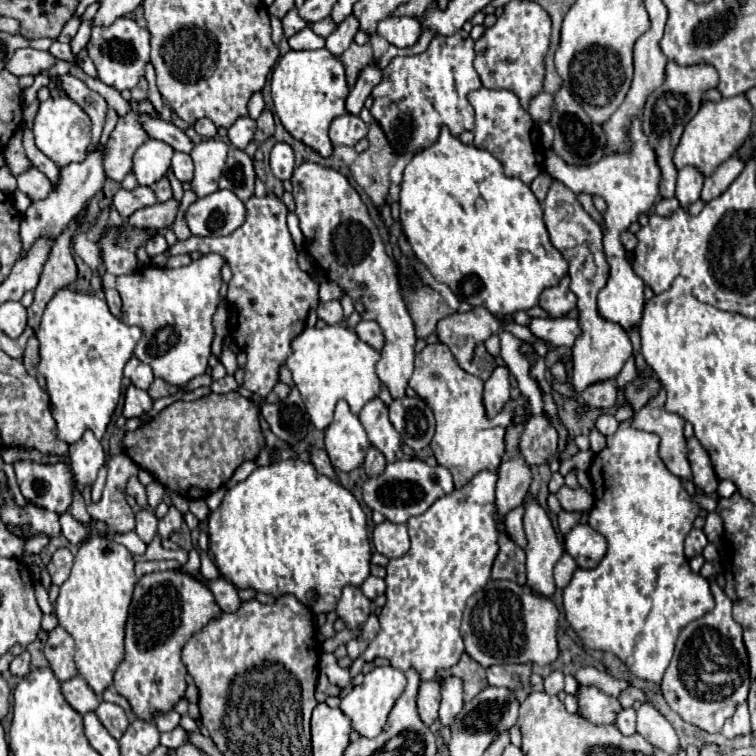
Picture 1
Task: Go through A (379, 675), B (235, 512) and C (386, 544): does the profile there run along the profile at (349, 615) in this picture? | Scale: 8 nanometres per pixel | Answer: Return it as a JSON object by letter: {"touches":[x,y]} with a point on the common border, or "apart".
{"A":"apart","B":{"touches":[342,591]},"C":"apart"}

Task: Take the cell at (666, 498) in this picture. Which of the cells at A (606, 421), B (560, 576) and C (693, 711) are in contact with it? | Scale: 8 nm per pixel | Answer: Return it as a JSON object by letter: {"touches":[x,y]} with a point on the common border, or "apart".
{"A":{"touches":[615,430]},"B":{"touches":[571,579]},"C":{"touches":[685,626]}}

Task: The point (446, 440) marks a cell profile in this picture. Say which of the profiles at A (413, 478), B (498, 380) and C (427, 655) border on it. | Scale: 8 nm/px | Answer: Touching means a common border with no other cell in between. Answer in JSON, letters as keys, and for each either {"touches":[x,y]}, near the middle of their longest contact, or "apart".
{"A":{"touches":[449,473]},"B":{"touches":[484,407]},"C":{"touches":[476,475]}}

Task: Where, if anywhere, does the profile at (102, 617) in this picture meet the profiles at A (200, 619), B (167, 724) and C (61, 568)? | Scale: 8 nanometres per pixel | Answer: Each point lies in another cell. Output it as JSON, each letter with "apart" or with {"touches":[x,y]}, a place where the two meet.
{"A":{"touches":[124,632]},"B":"apart","C":{"touches":[70,570]}}

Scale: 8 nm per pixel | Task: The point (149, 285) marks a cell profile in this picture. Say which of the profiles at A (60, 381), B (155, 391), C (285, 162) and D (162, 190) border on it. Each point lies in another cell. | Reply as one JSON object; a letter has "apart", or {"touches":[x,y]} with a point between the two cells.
{"A":{"touches":[136,326]},"B":{"touches":[166,381]},"C":"apart","D":"apart"}

